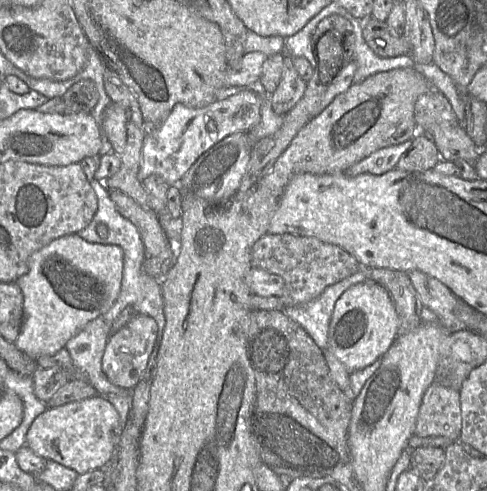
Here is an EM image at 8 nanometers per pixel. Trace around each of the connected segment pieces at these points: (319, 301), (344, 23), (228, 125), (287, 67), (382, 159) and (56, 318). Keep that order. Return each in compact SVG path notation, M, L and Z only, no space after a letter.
M360 269L353 275L328 286L318 297L308 303L282 310L298 323L322 350L327 347L330 320L337 300L351 286L366 281L364 271Z
M330 15L322 19L311 38L311 51L316 48L316 43L318 39L327 31L335 30L338 33L340 42L343 49L343 56L341 64L338 69L345 68L348 63L352 60L354 45L355 45L355 36L353 34L353 29L351 24L347 19L343 18L340 15Z
M242 88L238 93L216 100L206 106L193 108L177 103L160 125L148 128L137 174L139 181L150 175L160 176L168 185L178 185L195 161L225 137L249 132L260 121L261 97L254 88Z
M284 56L280 82L270 95L273 111L281 116L284 116L299 102L307 86L307 82L296 71L292 59L290 56Z
M411 141L379 149L349 167L344 173L355 177L363 173L382 175L395 169L400 157L410 148Z
M78 234L56 238L34 252L28 260L27 272L15 281L23 294L23 320L15 346L33 360L56 354L88 322L112 307L120 293L123 266L124 253L120 246L90 243Z

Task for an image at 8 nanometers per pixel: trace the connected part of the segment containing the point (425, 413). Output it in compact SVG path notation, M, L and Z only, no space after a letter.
M432 383L423 395L414 435L421 438L442 436L458 441L461 421L459 392Z

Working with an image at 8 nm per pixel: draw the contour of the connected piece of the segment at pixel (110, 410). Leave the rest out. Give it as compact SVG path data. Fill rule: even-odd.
M97 394L62 406L48 407L30 426L26 445L44 459L58 462L80 475L104 469L110 464L122 430L117 410L103 395Z

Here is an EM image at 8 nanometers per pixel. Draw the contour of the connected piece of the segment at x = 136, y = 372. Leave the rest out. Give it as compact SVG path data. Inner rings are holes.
M137 313L126 325L111 334L102 357L102 370L112 384L124 389L133 389L137 385L153 351L157 332L158 326L153 318Z

